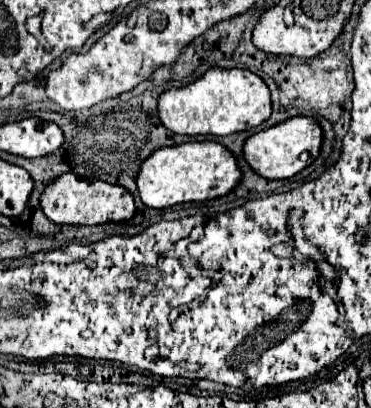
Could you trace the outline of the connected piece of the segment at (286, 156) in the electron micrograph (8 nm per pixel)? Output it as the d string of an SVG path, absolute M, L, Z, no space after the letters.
M290 117L278 125L272 125L270 129L250 135L244 143L244 159L252 171L264 179L288 179L308 165L300 159L300 155L306 151L314 159L320 151L320 143L322 129L312 117Z

